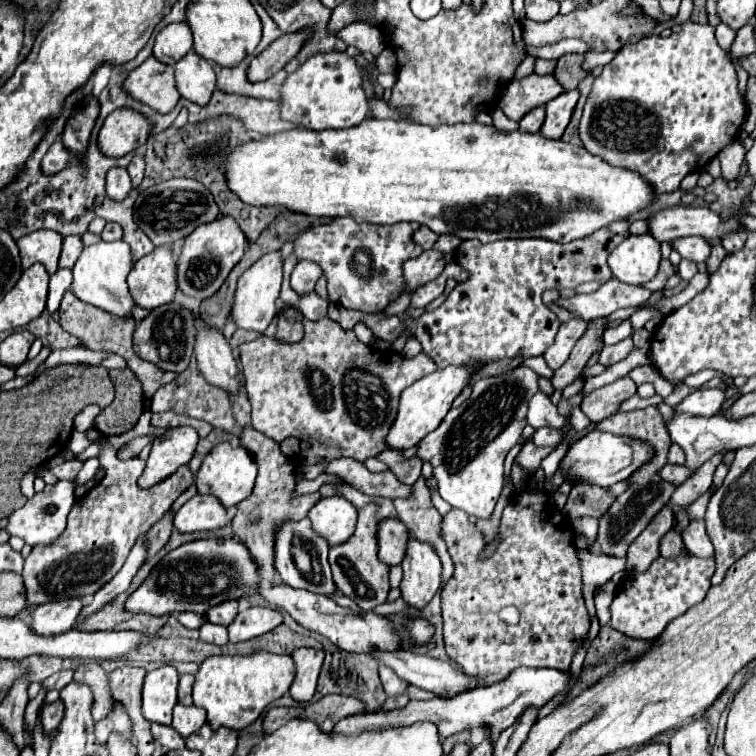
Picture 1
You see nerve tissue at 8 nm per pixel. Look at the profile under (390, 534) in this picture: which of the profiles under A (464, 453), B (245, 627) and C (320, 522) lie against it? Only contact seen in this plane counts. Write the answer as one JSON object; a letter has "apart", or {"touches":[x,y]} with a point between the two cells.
{"A":"apart","B":"apart","C":"apart"}

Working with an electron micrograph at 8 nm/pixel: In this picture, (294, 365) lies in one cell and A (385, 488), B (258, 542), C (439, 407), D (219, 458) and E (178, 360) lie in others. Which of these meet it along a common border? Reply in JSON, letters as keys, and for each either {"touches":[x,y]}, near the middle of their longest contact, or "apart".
{"A":{"touches":[347,458]},"B":{"touches":[264,434]},"C":{"touches":[398,406]},"D":"apart","E":"apart"}

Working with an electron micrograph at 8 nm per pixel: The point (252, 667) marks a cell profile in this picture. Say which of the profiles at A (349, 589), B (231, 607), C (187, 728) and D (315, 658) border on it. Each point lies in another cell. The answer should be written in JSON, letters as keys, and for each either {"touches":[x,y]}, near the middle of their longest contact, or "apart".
{"A":"apart","B":"apart","C":{"touches":[203,709]},"D":{"touches":[294,673]}}

